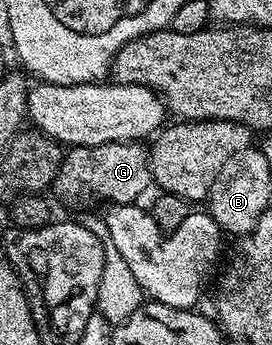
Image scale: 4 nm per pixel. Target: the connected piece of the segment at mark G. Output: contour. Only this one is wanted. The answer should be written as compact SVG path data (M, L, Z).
M143 142L103 143L97 147L74 147L63 156L56 173L54 191L68 203L79 199L105 199L108 205L132 205L147 187L153 186L148 164L149 148Z

